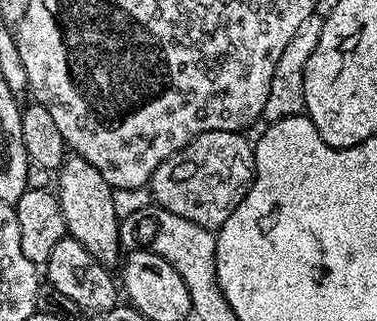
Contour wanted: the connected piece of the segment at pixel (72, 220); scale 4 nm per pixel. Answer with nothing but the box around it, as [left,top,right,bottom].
[57,154,121,266]

